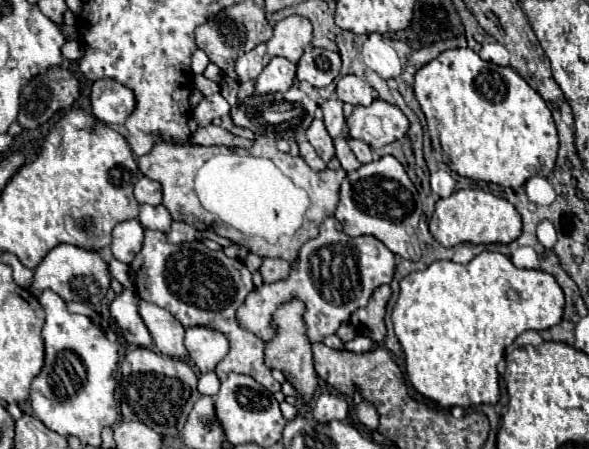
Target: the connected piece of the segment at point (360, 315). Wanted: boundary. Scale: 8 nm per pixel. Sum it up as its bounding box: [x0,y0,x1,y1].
[351,285,391,343]

